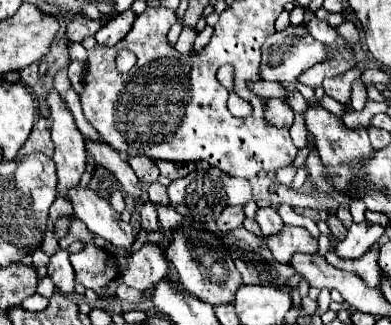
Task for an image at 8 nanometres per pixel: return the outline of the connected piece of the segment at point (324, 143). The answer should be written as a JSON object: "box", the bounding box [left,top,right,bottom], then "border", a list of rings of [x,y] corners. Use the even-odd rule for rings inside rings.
{"box":[303,87,373,165],"border":[[[315,87],[315,103],[307,101],[307,111],[303,113],[305,117],[305,127],[307,131],[313,135],[315,139],[315,145],[317,145],[317,151],[321,155],[321,161],[323,165],[339,165],[339,163],[345,163],[345,161],[353,161],[353,159],[365,159],[365,155],[369,155],[373,151],[371,143],[369,143],[369,135],[367,135],[367,129],[363,127],[357,127],[357,129],[349,129],[345,127],[343,119],[333,115],[331,111],[327,111],[323,105],[321,105],[321,99],[323,99],[325,93],[323,87]]]}

